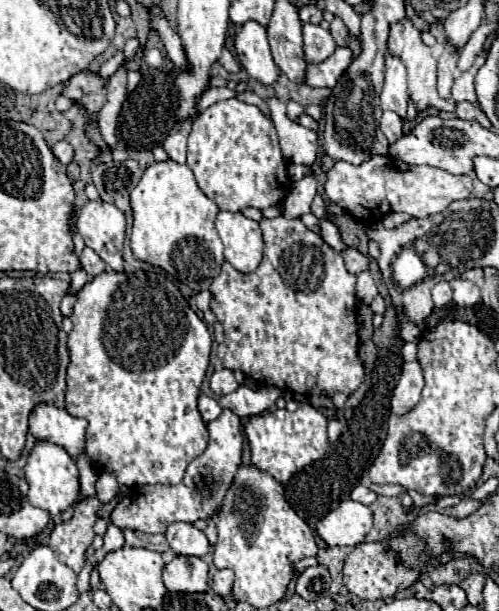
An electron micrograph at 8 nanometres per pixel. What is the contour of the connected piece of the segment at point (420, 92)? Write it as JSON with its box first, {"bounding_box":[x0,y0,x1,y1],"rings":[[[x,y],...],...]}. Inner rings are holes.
{"bounding_box":[387,20,455,112],"rings":[[[401,20],[397,24],[391,26],[389,32],[389,40],[387,40],[387,52],[395,54],[401,58],[401,62],[407,68],[407,86],[409,86],[409,98],[413,100],[417,112],[423,112],[425,108],[433,106],[437,110],[453,110],[455,102],[447,102],[443,98],[439,98],[437,90],[435,90],[435,72],[437,72],[437,60],[431,54],[431,48],[423,44],[421,40],[421,32],[411,24],[411,20]]]}

